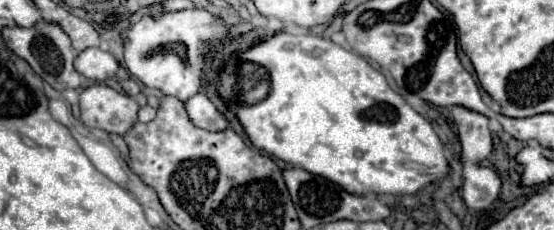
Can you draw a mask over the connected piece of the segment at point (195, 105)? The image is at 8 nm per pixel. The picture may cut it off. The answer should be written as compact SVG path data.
M203 93L185 101L185 109L187 109L191 121L201 129L207 129L207 131L225 131L225 129L229 129L227 117Z

